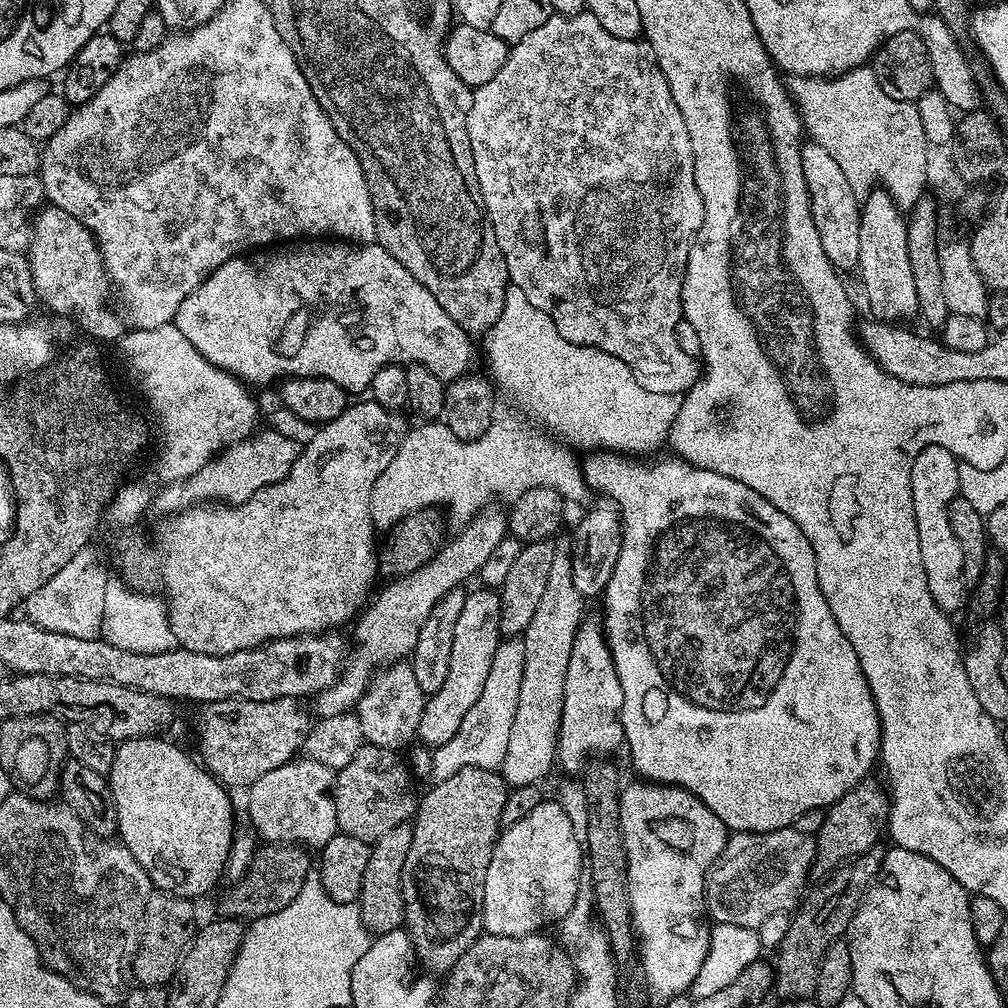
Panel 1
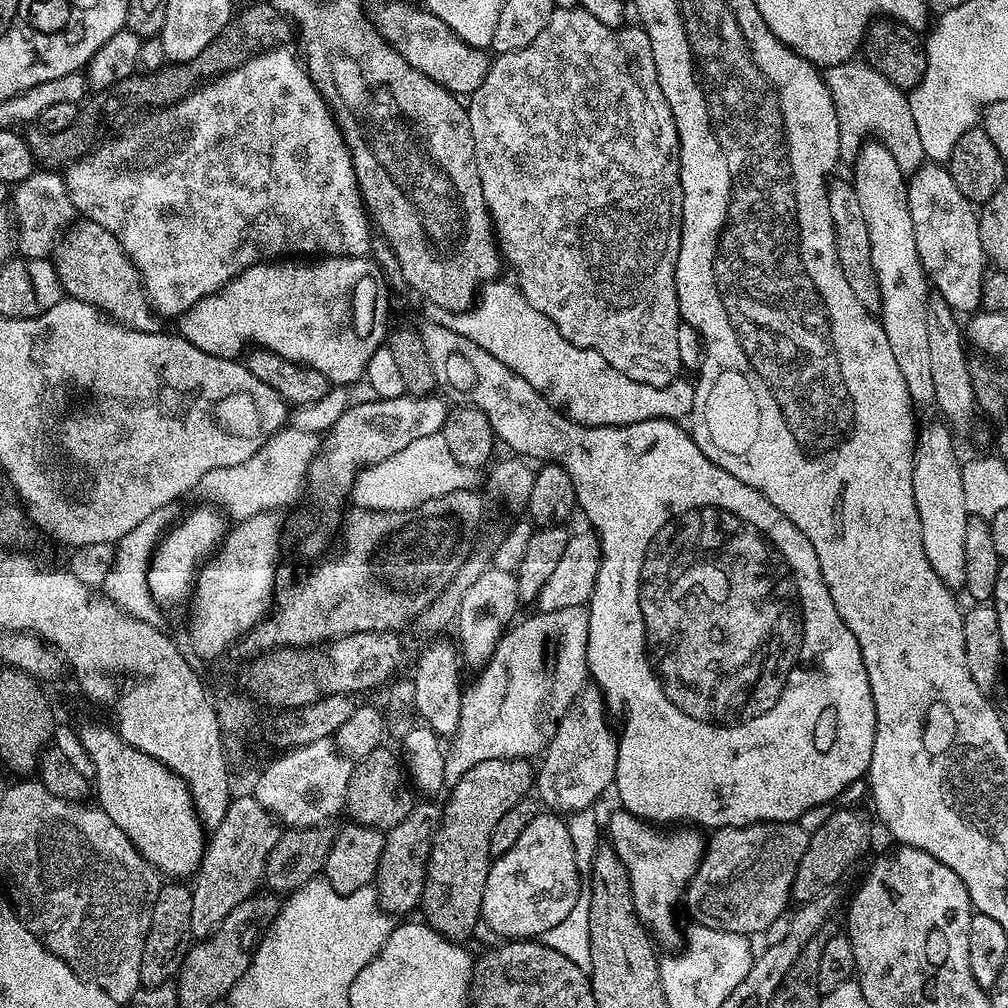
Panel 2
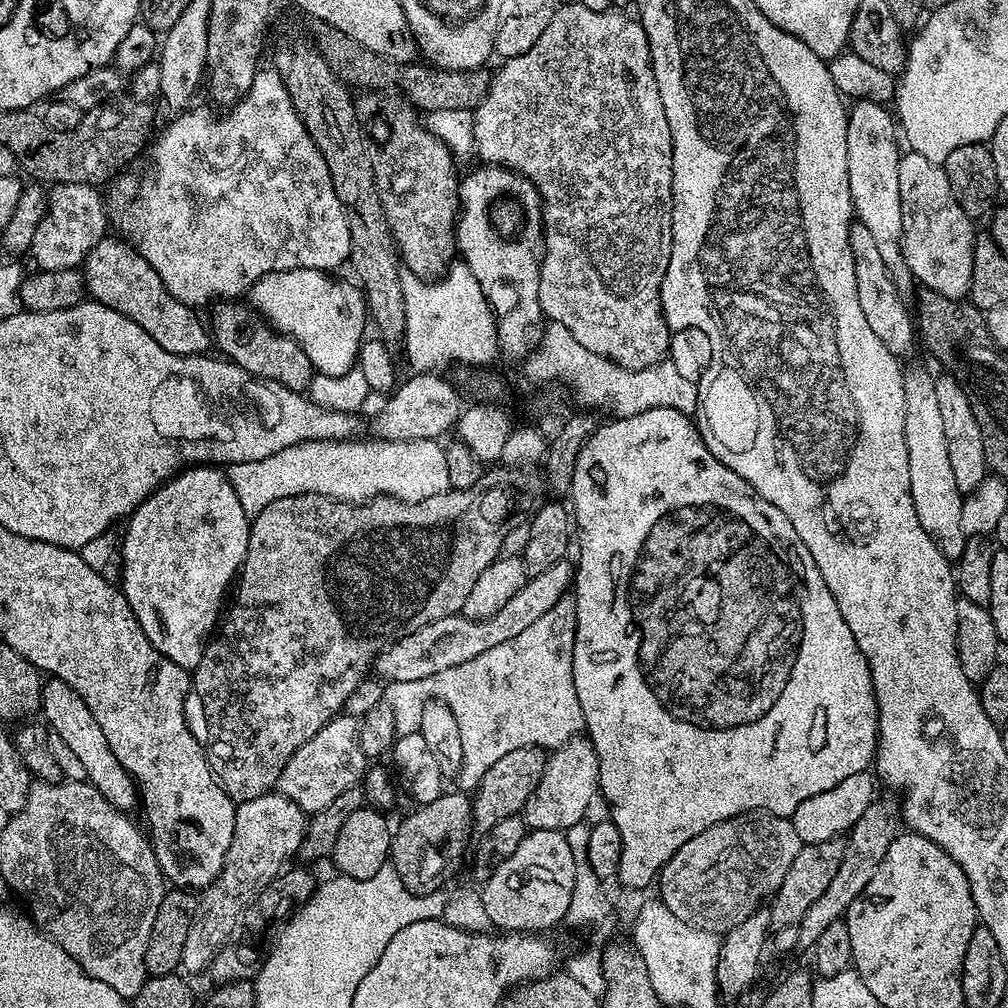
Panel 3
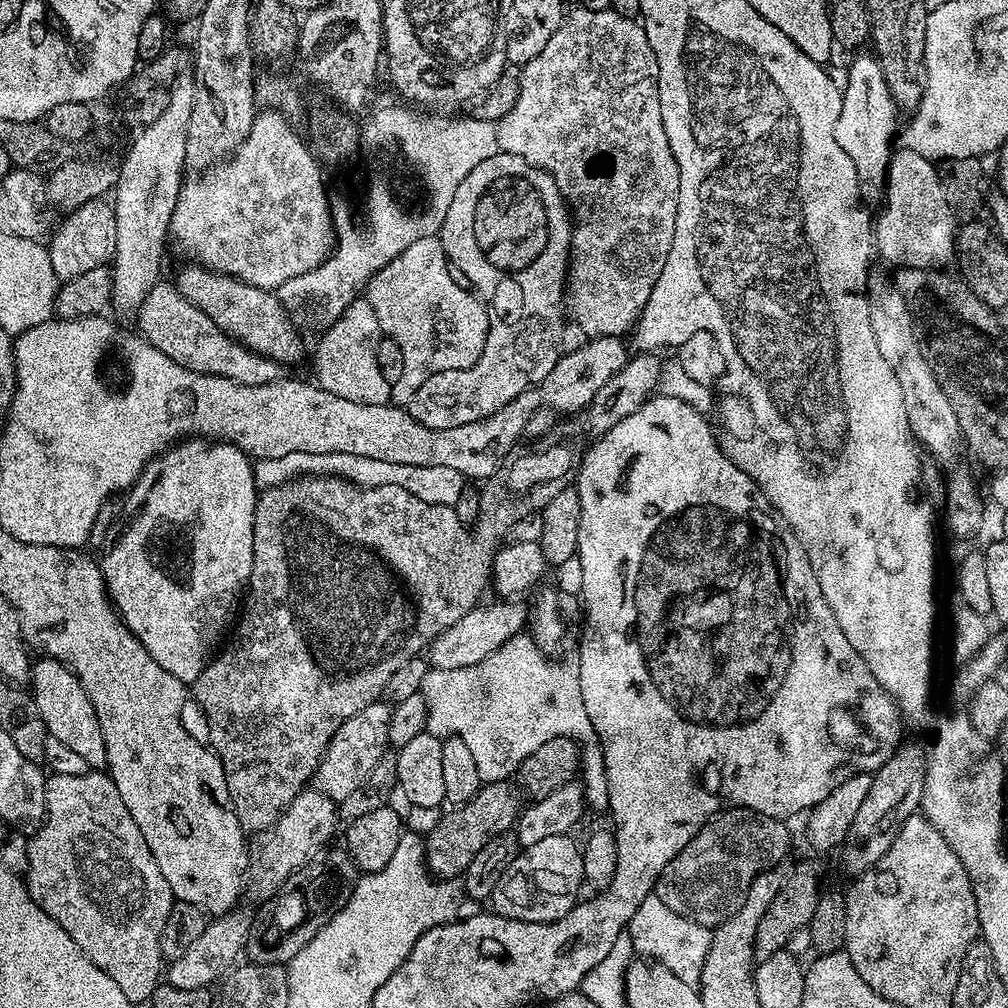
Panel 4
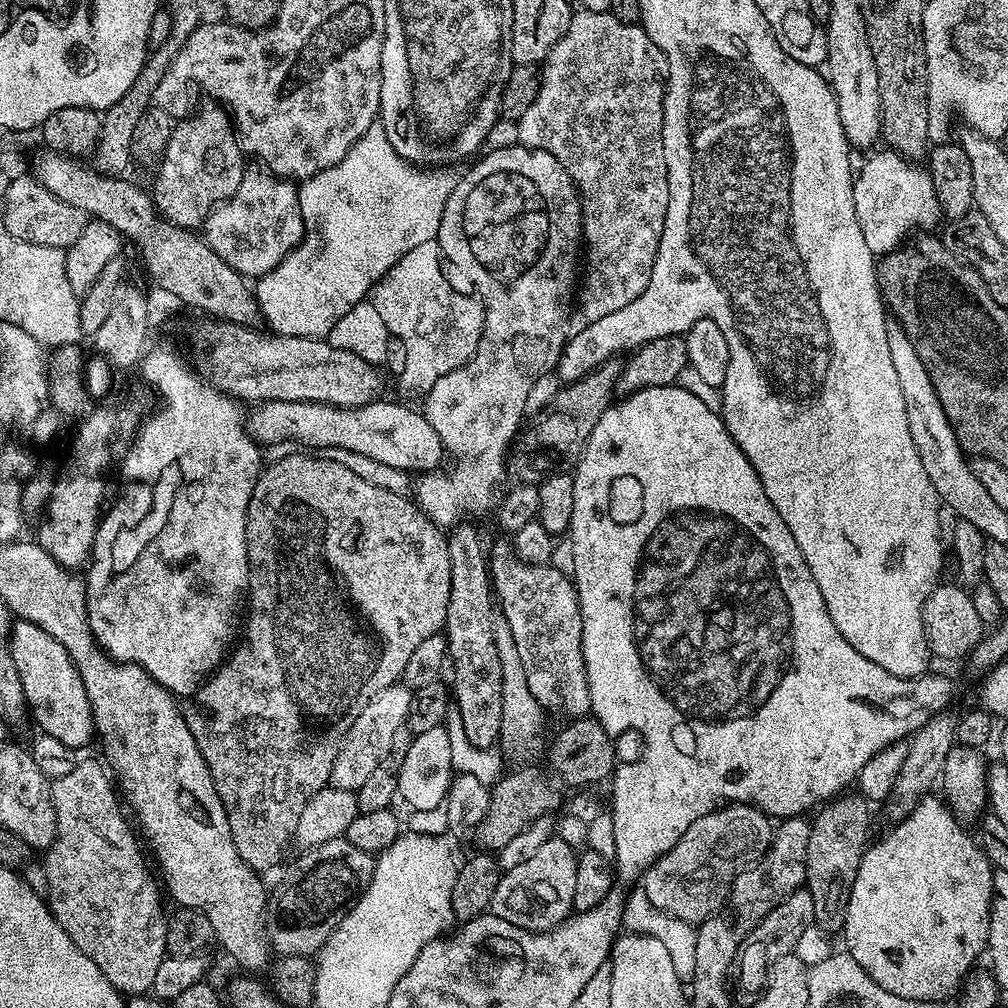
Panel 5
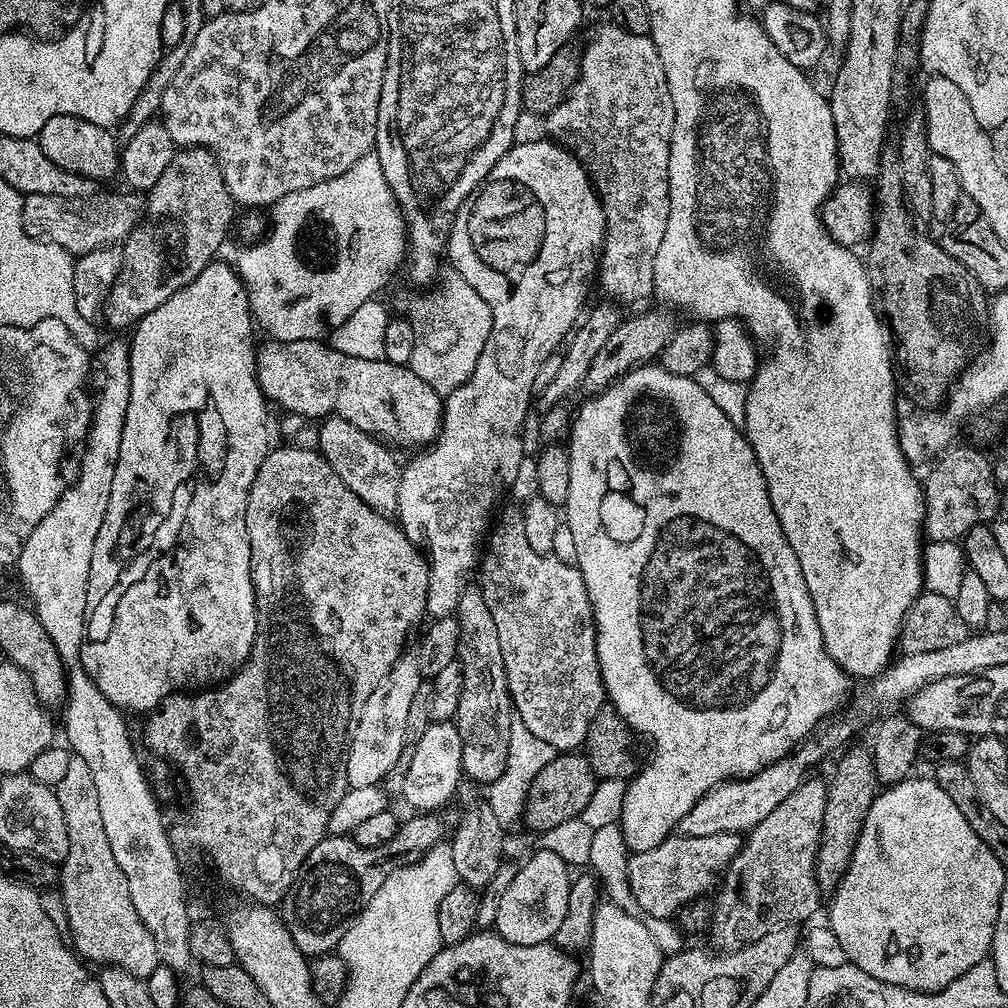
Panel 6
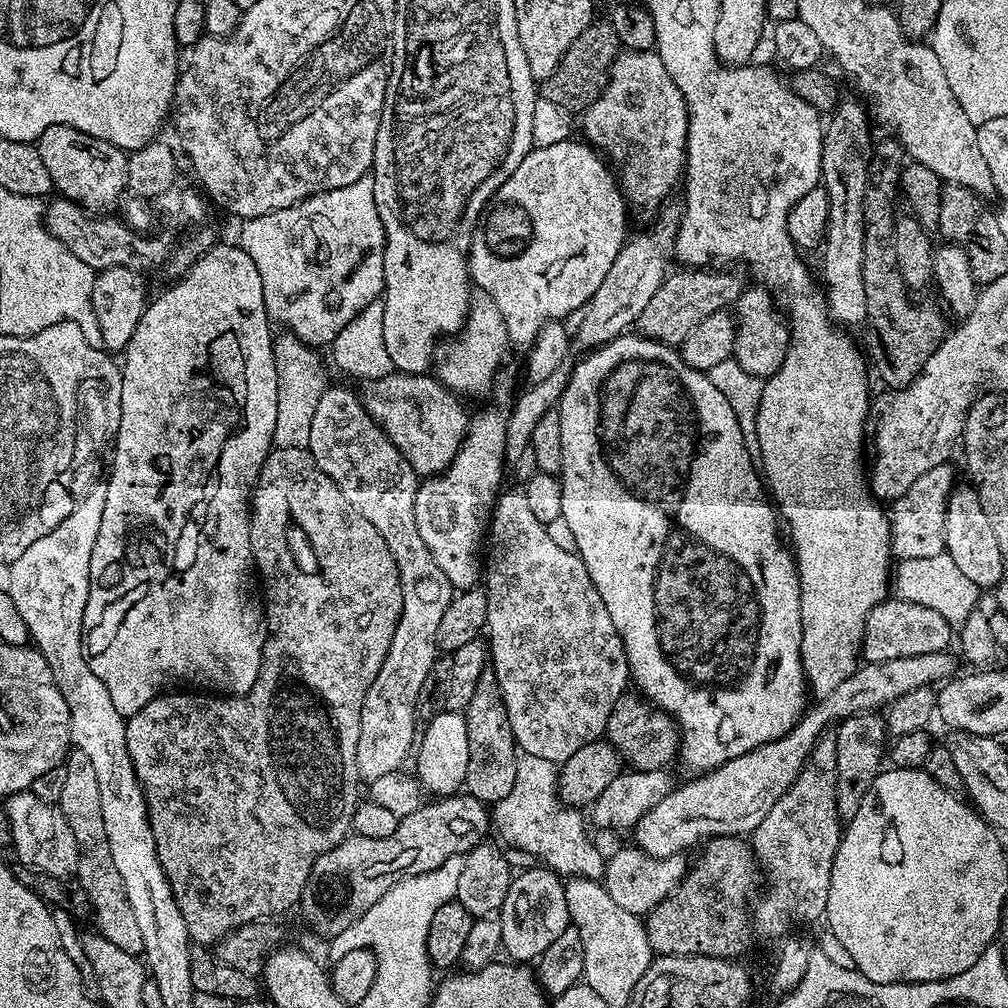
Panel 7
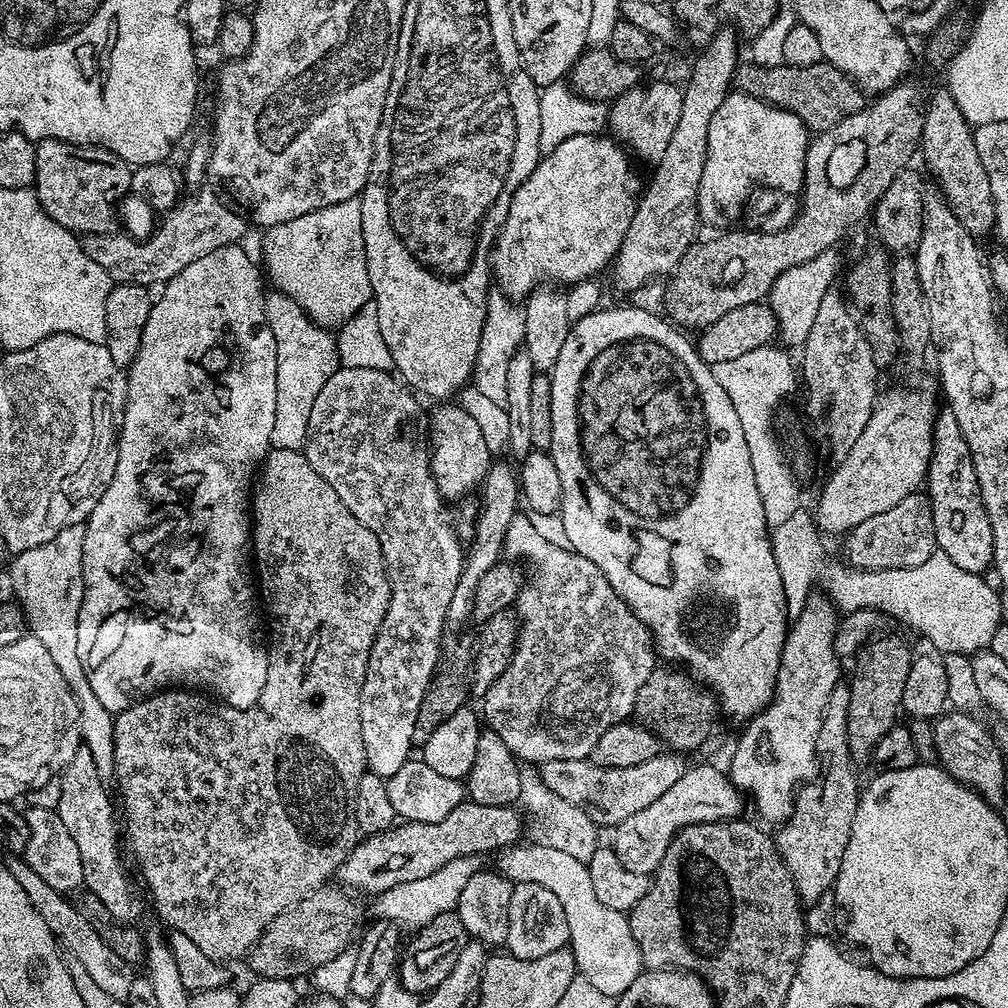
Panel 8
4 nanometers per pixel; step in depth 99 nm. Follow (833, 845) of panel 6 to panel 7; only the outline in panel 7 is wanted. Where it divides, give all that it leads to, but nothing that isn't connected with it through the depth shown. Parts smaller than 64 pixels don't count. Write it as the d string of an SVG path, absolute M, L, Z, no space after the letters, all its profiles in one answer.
M879 711L863 712L839 721L834 735L838 750L836 801L841 821L847 822L854 818L854 814L858 814L858 806L862 806L862 798L866 798L874 778L882 771L883 764L880 763L885 763L886 745L889 743L890 735L885 717Z

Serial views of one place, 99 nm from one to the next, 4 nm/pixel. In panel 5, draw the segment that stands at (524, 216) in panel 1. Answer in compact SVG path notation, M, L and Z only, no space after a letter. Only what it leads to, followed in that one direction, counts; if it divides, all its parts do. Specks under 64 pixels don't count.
M577 11L573 15L570 26L562 38L550 50L550 54L543 60L540 71L540 89L530 108L516 121L518 126L518 141L525 148L541 148L546 150L546 154L554 154L558 162L570 174L573 184L576 186L580 197L580 211L582 213L582 240L586 245L586 256L588 252L588 265L582 268L582 283L578 288L578 312L584 315L585 321L606 318L606 314L614 314L614 310L622 310L630 306L646 290L646 286L652 277L654 262L658 254L658 246L662 238L662 230L666 226L666 210L670 202L670 182L668 181L668 171L666 170L666 154L662 146L664 137L664 90L666 87L666 77L668 75L668 63L654 46L654 42L644 33L640 24L627 24L618 22L611 12L586 12Z

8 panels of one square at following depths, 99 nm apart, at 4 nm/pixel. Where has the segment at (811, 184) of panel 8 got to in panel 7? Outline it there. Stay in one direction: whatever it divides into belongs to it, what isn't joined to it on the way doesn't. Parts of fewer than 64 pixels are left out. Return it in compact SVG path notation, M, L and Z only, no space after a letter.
M684 266L679 270L681 272L674 273L673 271L665 275L662 286L658 286L654 298L650 298L646 310L642 310L642 314L634 325L639 335L645 336L648 340L657 340L659 344L679 346L686 338L686 334L690 334L690 330L694 330L694 326L698 326L704 318L715 312L731 309L739 301L746 288L743 278L736 272L712 272L716 270L709 270L704 266Z

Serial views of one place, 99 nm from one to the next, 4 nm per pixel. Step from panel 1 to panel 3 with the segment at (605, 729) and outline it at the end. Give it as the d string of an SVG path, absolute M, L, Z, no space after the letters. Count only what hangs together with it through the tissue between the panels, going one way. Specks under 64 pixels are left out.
M578 735L548 756L548 765L544 767L542 778L522 813L524 823L529 829L566 832L570 826L581 823L587 817L585 814L593 798L597 797L599 786L598 754L591 740Z

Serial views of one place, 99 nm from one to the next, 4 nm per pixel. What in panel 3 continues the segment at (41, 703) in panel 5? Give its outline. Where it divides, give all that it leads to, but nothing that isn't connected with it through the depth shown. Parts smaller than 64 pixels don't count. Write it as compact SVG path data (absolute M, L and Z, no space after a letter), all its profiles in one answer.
M55 678L43 681L41 690L42 715L44 714L47 727L54 734L58 734L70 746L72 753L83 763L88 775L87 783L96 787L114 807L121 810L132 810L138 804L138 785L124 767L114 758L114 750L110 750L110 742L106 742L106 734L102 734L102 726L94 722L94 714L82 702L80 695L66 682Z

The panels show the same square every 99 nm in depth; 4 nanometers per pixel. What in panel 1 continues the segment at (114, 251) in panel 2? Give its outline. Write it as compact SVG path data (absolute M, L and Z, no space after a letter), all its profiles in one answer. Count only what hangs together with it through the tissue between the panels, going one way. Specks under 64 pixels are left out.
M41 207L32 222L32 243L26 255L32 267L36 299L41 305L57 312L60 318L76 316L85 334L96 340L116 342L123 337L126 320L119 311L112 312L108 305L110 281L100 248L92 237L92 231L82 226L74 214L66 214L66 210L61 208Z

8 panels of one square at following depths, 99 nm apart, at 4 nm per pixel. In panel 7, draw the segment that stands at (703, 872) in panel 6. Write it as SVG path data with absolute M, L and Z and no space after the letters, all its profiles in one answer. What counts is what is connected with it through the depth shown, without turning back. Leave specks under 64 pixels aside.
M623 846L606 860L602 883L610 898L614 898L622 910L630 910L630 914L644 918L680 885L689 867L689 857L684 854L654 858L641 848Z

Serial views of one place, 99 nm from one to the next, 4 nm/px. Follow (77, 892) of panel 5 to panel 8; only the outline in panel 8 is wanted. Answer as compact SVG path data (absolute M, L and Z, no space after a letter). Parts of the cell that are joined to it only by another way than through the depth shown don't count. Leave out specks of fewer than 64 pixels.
M80 747L59 777L62 798L59 799L55 812L62 818L66 830L70 830L70 838L74 838L74 843L78 845L78 854L82 857L83 887L98 894L102 906L106 906L106 910L110 910L116 920L127 921L132 912L132 888L128 885L128 876L120 861L122 840L118 835L118 812L114 807L113 797L111 800L104 789L107 788L106 782L98 774L98 766L94 766L90 750Z

